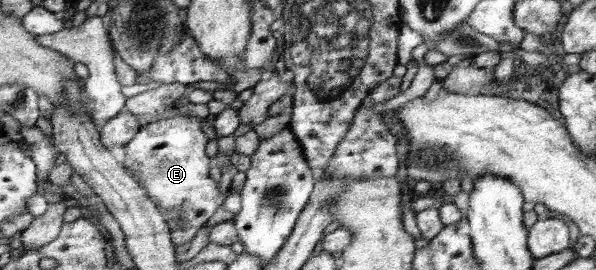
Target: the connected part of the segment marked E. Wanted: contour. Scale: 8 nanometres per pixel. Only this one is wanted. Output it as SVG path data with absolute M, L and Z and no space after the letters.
M183 95L176 100L174 107L178 111L186 112L179 112L177 115L141 126L136 136L126 143L124 167L147 189L147 194L156 200L156 203L165 211L175 245L183 245L195 236L197 231L207 223L209 217L213 217L231 188L219 185L209 174L211 161L205 147L210 139L202 128L203 122L208 121L209 105L192 103L187 96Z

